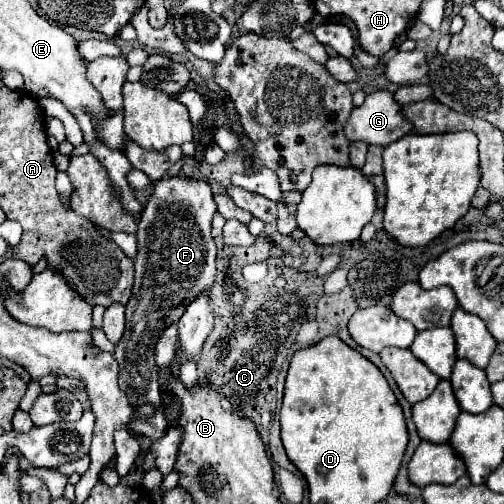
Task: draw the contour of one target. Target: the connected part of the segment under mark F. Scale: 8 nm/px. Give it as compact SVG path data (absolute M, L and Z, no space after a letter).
M162 177L154 181L152 193L144 205L140 223L138 223L138 255L134 259L136 277L132 287L132 297L126 305L126 331L120 343L116 345L116 361L120 365L120 389L128 393L132 405L140 407L144 403L160 403L160 383L158 383L158 369L154 363L154 347L158 343L160 333L178 323L184 315L188 303L200 295L200 291L210 291L216 275L216 245L212 239L212 217L216 213L214 193L208 181L200 177Z

